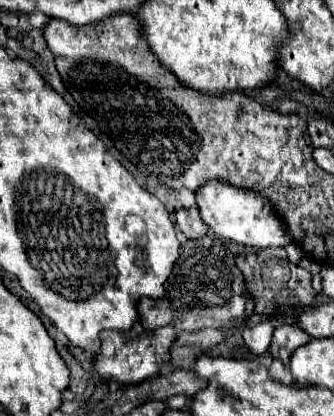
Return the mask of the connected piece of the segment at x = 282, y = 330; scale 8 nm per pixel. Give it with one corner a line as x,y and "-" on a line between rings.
279,326
273,332
273,340
271,340
271,356
281,360
285,366
289,366
289,358
293,354
295,348
303,346
309,342
309,334
301,332
297,326

